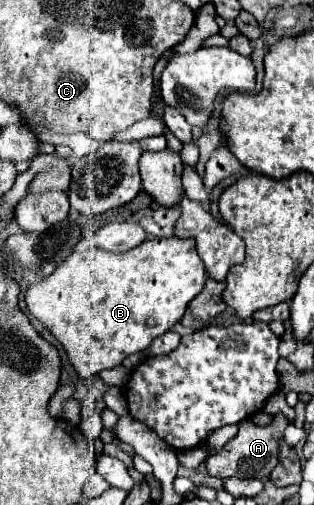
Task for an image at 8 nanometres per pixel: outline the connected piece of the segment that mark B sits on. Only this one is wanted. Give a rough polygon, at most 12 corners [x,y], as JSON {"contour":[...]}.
{"contour":[[195,239],[73,251],[29,313],[87,379],[183,317]]}

